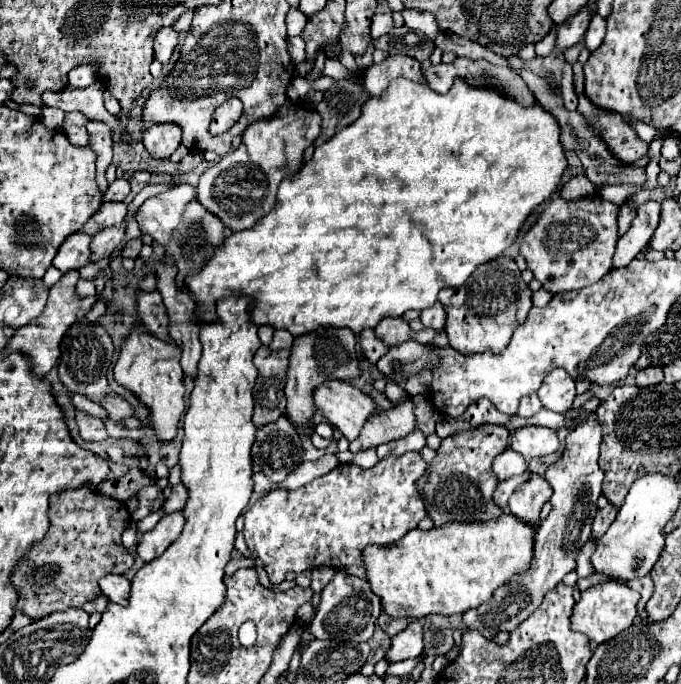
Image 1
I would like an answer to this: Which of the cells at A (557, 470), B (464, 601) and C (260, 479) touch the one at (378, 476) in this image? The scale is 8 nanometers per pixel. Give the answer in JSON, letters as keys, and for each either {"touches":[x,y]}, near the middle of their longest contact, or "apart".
{"A":"apart","B":{"touches":[384,544]},"C":{"touches":[270,492]}}

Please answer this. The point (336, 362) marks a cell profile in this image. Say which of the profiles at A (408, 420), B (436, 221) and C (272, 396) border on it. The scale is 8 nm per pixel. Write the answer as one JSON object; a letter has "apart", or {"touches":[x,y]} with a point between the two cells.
{"A":"apart","B":{"touches":[330,327]},"C":{"touches":[286,381]}}

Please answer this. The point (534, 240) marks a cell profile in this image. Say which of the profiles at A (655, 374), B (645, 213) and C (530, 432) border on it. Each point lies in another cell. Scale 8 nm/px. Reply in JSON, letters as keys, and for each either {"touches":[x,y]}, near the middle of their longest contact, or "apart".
{"A":"apart","B":{"touches":[614,252]},"C":"apart"}

